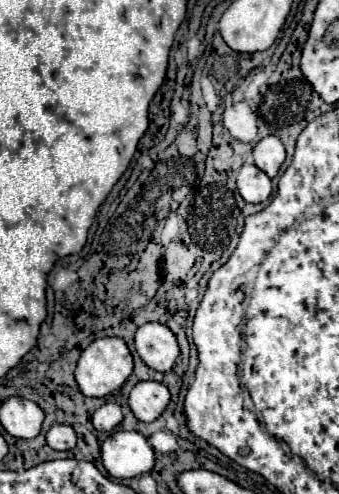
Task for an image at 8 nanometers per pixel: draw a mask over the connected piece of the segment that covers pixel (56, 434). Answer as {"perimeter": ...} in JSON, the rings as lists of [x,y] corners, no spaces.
{"perimeter":[[[53,424],[47,432],[47,444],[53,450],[71,450],[77,442],[77,434],[71,426],[65,424]]]}

